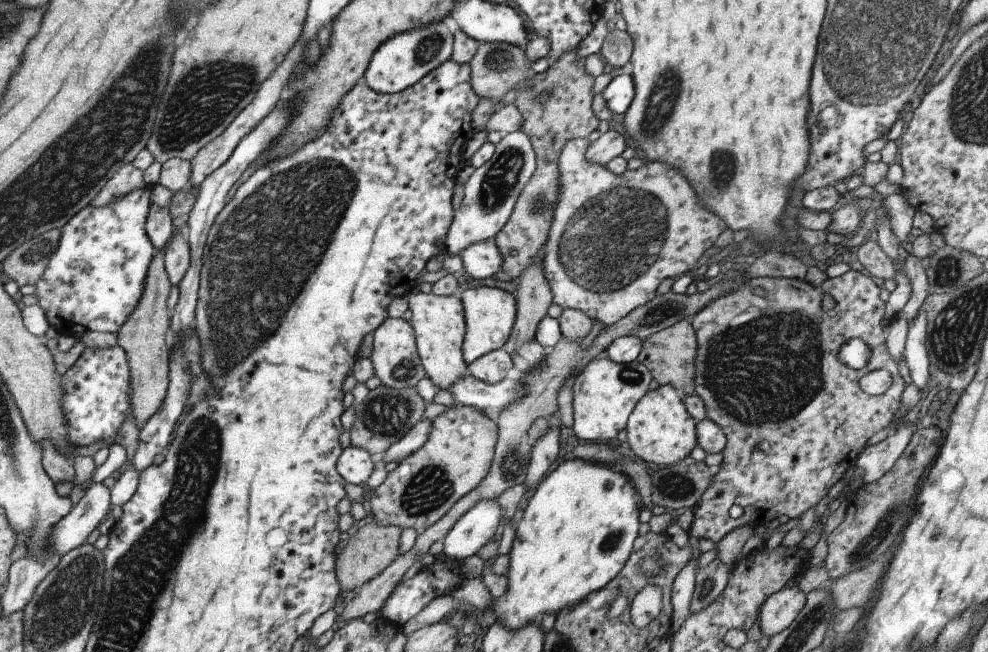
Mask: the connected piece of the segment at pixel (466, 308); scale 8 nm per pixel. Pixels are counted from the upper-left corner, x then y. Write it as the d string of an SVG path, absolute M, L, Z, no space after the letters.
M478 286L465 289L458 297L464 316L462 356L466 364L472 363L485 353L503 348L516 315L514 296L499 288Z

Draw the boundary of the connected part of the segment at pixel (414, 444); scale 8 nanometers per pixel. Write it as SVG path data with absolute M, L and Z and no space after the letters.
M419 419L407 434L403 435L395 444L392 444L378 458L384 459L386 463L396 460L399 462L406 456L413 454L428 439L431 430L431 421Z

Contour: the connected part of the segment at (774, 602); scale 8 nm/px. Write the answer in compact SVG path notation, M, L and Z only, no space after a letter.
M783 587L770 594L758 610L758 627L762 636L773 636L785 630L803 608L805 592L793 587Z

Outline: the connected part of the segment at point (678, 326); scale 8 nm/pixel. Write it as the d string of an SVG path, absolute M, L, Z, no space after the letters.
M683 319L669 328L657 331L642 340L641 350L636 361L649 372L651 378L659 385L670 384L682 396L694 394L694 358L697 343L690 321Z

